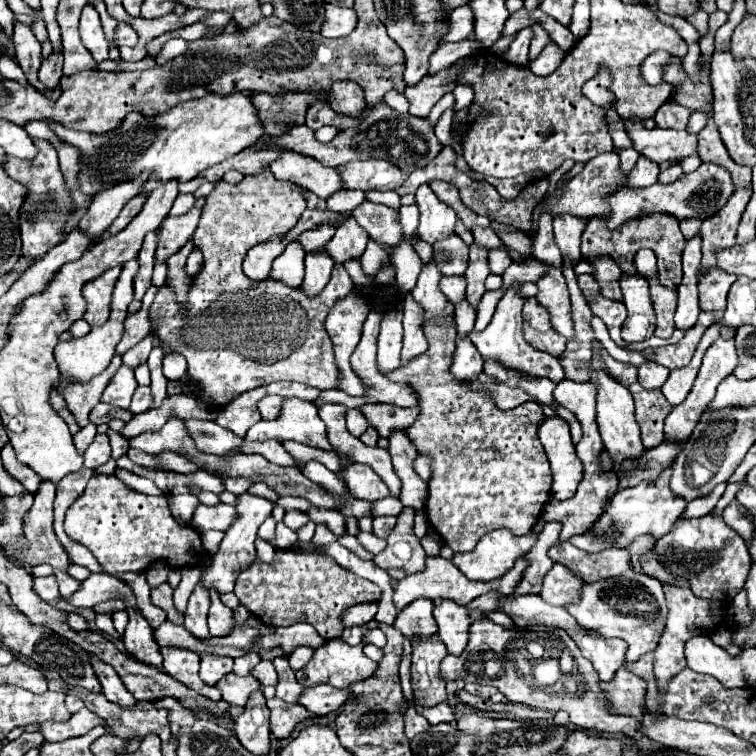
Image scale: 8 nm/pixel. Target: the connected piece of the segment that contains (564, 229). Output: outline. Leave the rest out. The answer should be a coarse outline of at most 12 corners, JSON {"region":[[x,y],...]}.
{"region":[[554,218],[564,266],[580,260],[586,218]]}

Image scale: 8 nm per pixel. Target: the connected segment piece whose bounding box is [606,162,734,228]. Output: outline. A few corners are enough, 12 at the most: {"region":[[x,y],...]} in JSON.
{"region":[[704,162],[672,184],[608,196],[608,228],[642,214],[712,218],[732,196],[730,172]]}

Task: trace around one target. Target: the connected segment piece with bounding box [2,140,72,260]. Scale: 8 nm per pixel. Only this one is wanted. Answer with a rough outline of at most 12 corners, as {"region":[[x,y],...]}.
{"region":[[56,148],[2,166],[28,188],[20,208],[22,254],[38,260],[60,242],[72,200]]}

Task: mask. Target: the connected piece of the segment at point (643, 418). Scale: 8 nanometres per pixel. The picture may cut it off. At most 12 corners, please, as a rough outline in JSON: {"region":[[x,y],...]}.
{"region":[[632,384],[642,442],[650,450],[664,440],[672,404],[660,390]]}

